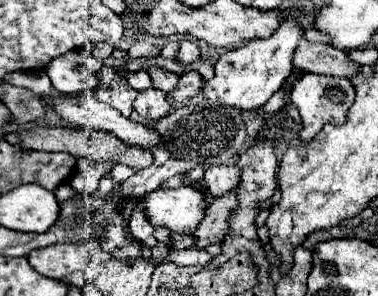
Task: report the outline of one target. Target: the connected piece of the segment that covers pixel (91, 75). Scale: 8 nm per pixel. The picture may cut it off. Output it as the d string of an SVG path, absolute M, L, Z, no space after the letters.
M73 50L67 52L47 66L47 76L53 88L61 94L81 94L89 92L99 84L97 72L101 70L103 60L97 60L87 50Z

